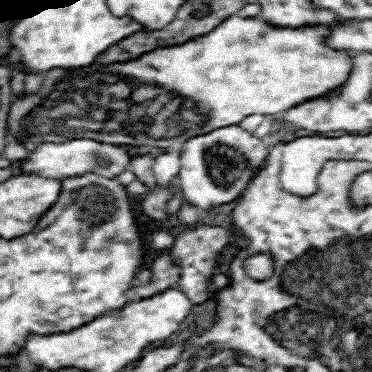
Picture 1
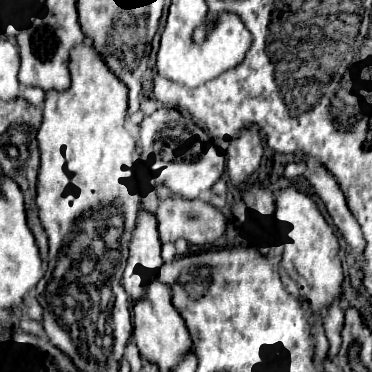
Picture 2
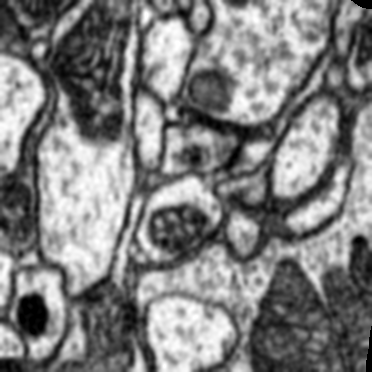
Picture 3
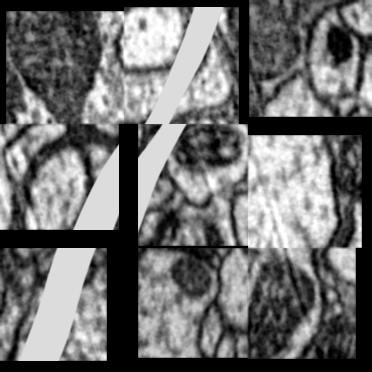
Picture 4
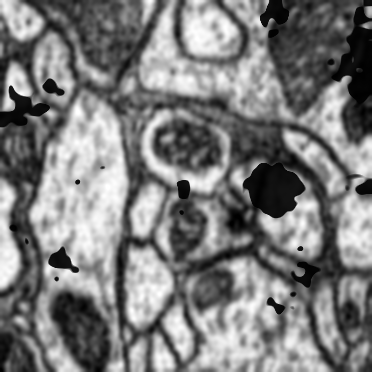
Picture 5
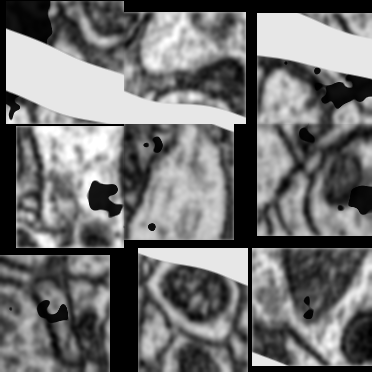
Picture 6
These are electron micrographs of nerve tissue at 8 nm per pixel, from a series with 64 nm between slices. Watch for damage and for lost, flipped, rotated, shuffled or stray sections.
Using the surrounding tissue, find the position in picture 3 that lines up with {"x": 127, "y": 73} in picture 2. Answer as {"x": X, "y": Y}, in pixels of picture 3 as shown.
{"x": 116, "y": 293}

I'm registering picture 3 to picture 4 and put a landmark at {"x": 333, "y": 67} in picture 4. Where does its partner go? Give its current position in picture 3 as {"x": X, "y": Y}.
{"x": 42, "y": 291}

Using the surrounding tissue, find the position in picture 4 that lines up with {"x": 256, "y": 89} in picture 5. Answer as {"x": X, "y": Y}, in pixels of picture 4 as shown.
{"x": 111, "y": 96}

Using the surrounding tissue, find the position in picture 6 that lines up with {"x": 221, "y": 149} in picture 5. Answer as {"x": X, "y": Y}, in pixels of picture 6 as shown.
{"x": 228, "y": 297}

